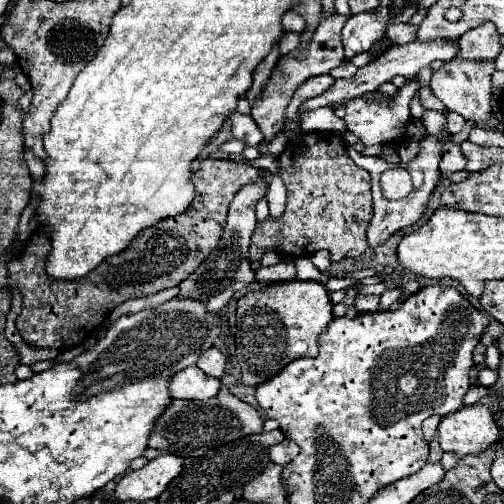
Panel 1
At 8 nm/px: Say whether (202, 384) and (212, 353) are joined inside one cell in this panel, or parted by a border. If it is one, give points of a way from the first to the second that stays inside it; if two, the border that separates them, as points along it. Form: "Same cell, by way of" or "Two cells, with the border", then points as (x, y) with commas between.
Two cells, with the border (197, 366), (202, 371), (204, 371), (206, 375), (211, 375), (213, 378), (220, 380)

